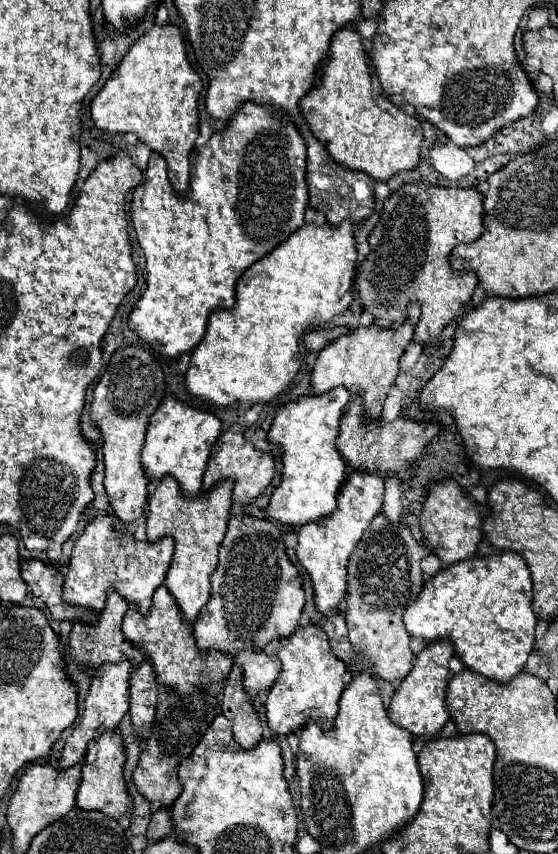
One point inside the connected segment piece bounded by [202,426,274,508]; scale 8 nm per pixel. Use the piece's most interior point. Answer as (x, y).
(233, 458)

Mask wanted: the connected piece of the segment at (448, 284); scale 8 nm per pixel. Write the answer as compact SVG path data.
M406 184L402 188L398 188L384 204L382 208L382 214L380 214L380 222L376 224L376 228L370 232L370 254L368 258L358 266L358 274L356 274L356 290L358 290L358 296L360 296L360 304L362 304L362 310L372 314L374 316L374 326L380 326L380 328L396 328L398 324L404 324L406 318L408 318L408 304L412 302L418 302L422 306L422 318L420 318L420 324L416 326L416 332L414 332L414 342L418 344L440 344L442 340L442 332L446 328L446 324L450 324L458 314L460 310L470 302L472 298L472 292L478 284L476 276L474 274L454 274L452 268L450 268L450 252L458 246L458 244L470 244L474 240L478 240L478 236L484 232L484 226L482 226L482 196L476 188L438 188L438 186L432 186L432 184Z

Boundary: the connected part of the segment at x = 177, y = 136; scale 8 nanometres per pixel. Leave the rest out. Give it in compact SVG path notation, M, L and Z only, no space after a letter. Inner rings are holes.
M154 26L128 50L110 80L92 100L96 128L110 134L134 134L168 162L168 178L178 194L190 186L190 152L198 138L196 100L202 90L200 76L186 58L182 34L176 26Z

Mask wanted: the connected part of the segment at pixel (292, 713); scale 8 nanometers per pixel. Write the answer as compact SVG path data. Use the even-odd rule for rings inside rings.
M310 624L306 628L298 628L290 638L268 644L266 652L282 662L280 678L270 688L264 704L272 734L296 734L310 720L314 720L322 730L330 730L338 716L338 702L344 690L346 666L332 654L328 636L324 632L316 632L316 626Z

